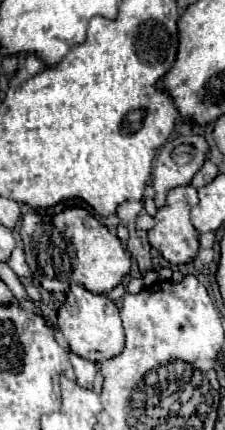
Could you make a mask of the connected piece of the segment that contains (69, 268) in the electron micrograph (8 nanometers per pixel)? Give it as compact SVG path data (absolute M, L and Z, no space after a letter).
M68 206L58 214L54 214L50 222L46 222L46 218L22 218L18 232L22 242L26 240L26 262L32 270L34 284L48 292L66 292L72 282L78 282L94 294L104 294L104 292L110 292L114 286L118 286L122 278L130 272L130 256L122 248L122 242L118 240L118 236L110 234L108 228L100 224L98 218L94 218L86 208Z

